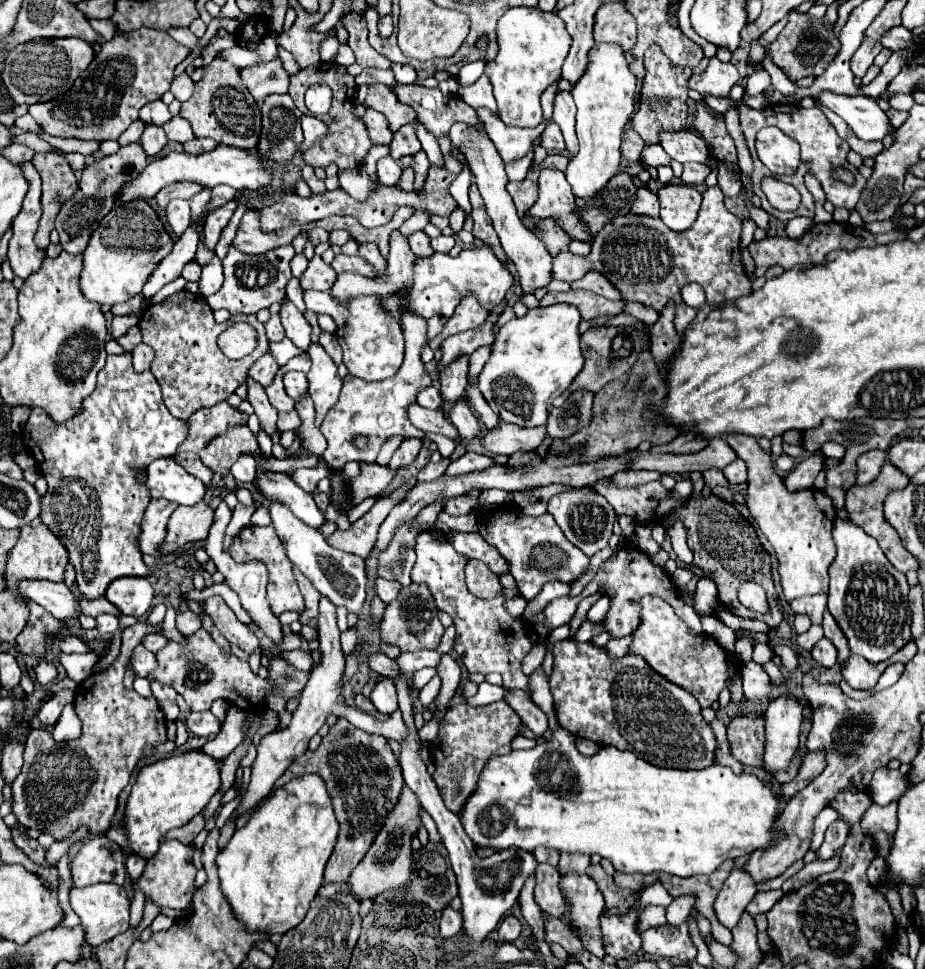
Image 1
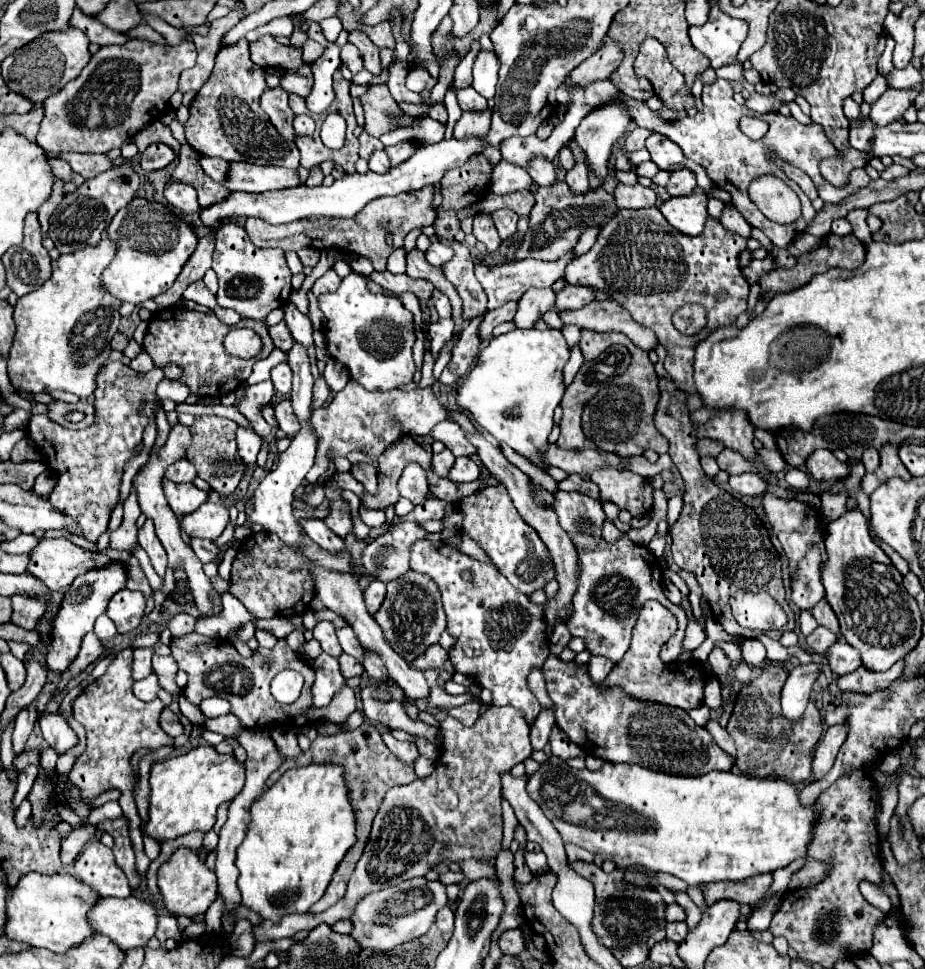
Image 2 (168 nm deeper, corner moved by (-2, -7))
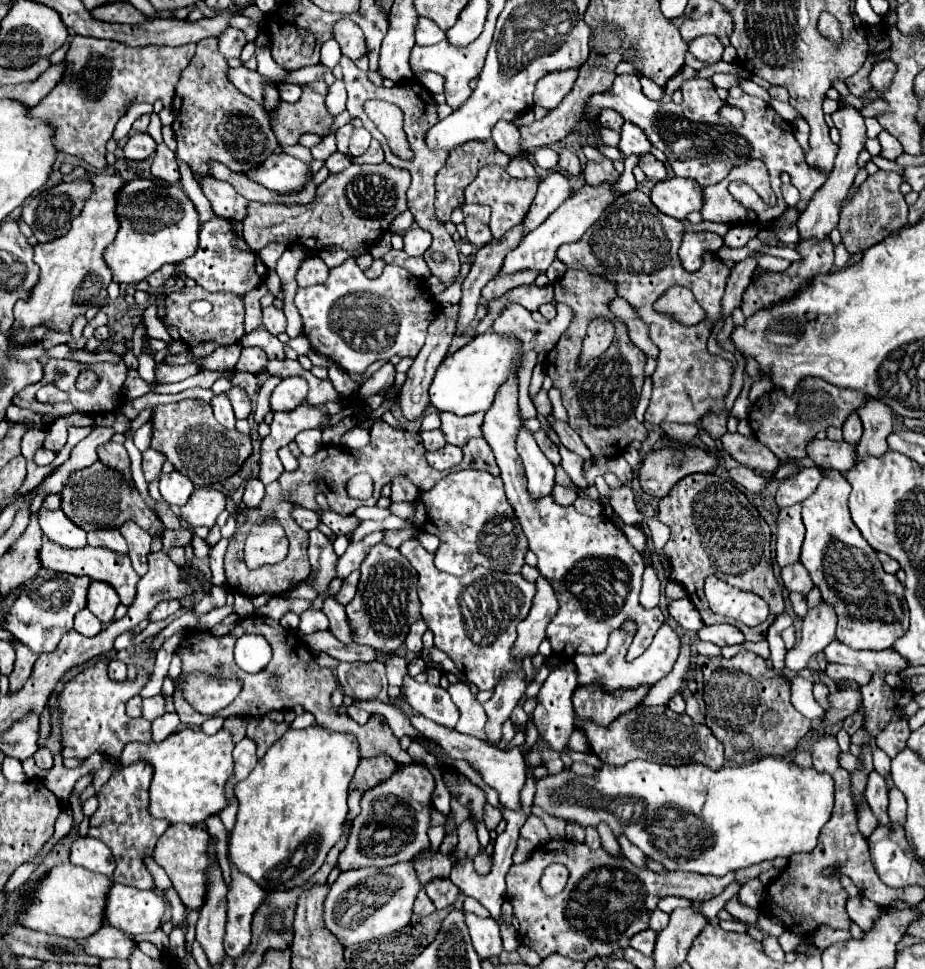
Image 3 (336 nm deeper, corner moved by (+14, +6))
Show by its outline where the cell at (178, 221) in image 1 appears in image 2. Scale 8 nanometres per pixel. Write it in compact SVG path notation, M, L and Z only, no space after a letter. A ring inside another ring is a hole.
M168 179L166 187L164 187L164 197L174 209L178 209L184 215L200 209L198 199L196 199L196 189L190 183Z

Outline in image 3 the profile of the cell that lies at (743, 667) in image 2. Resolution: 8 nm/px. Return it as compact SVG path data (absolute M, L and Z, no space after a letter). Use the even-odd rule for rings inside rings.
M698 642L698 654L714 658L714 656L722 654L722 648L718 644L714 644L714 642Z

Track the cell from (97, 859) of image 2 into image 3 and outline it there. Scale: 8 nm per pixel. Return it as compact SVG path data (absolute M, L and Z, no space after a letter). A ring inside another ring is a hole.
M78 838L72 842L70 848L70 862L82 868L88 868L92 872L104 874L104 876L112 876L114 872L114 858L112 852L108 850L108 846L100 840L94 838Z

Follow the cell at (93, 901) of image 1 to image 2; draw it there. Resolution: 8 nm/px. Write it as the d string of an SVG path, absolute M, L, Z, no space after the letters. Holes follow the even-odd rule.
M130 895L126 899L116 899L116 897L100 899L98 907L94 907L92 913L88 913L88 919L96 933L108 935L112 941L120 943L120 947L124 947L124 949L146 947L146 943L156 935L156 929L158 929L156 907L150 901L138 899L134 895Z

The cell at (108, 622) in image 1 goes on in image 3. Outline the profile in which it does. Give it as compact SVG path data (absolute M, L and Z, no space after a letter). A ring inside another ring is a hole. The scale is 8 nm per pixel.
M84 608L84 610L80 610L80 612L76 614L76 618L74 618L74 628L76 628L80 634L84 634L84 636L94 636L94 634L98 634L98 632L102 630L102 622L100 622L88 608Z

